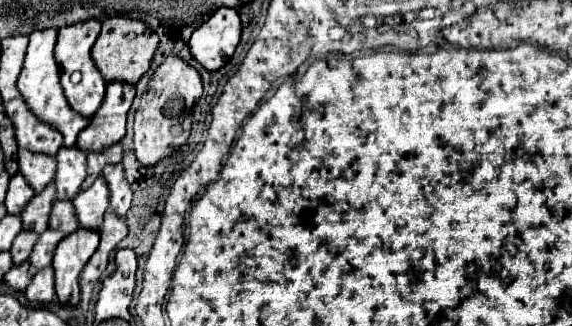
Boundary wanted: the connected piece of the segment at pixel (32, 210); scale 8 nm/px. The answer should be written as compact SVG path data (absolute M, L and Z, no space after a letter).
M49 182L45 186L45 190L41 194L35 194L25 210L21 212L21 218L23 218L23 228L25 230L33 230L37 234L43 234L47 228L49 228L49 212L51 212L51 206L55 202L55 186L53 182Z

